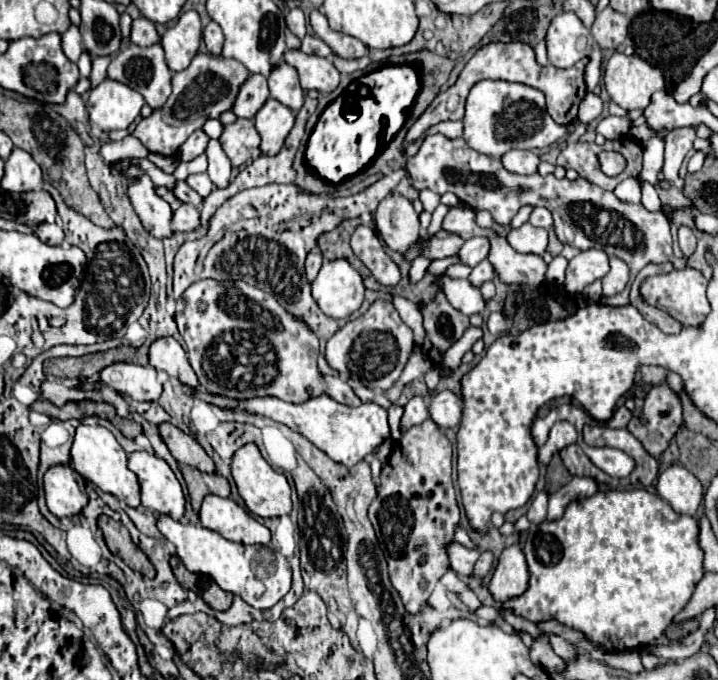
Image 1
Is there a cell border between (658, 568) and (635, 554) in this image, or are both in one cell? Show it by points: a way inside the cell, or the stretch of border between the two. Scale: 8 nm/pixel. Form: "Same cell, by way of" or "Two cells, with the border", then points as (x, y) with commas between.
Same cell, by way of (649, 556)

